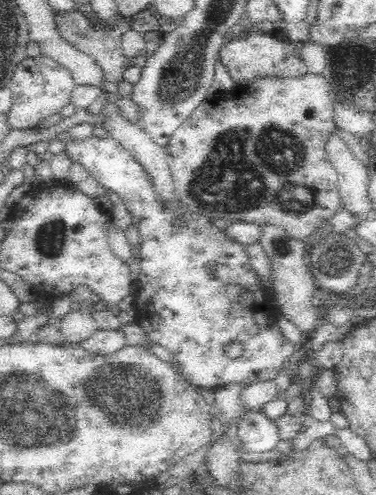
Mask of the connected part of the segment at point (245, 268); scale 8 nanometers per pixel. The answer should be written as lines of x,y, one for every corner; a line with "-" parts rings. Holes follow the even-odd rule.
104,136
103,139
94,137
88,141
78,143
68,141
66,142
66,148
69,158
72,162
81,163
86,168
86,171
88,171
90,176
99,182
100,186
105,187
105,189
110,189
110,191
114,191
114,193
119,195
124,205
126,205
128,213
130,213
132,226
138,227
140,233
138,244
140,249
140,251
138,251
138,253
140,253
140,274
139,280
136,283
137,288
135,292
134,311
137,313
137,317
134,321
144,330
144,332
146,332
146,334
148,334
148,338
150,338
152,343
162,346
174,356
174,359
180,363
184,376
186,376
194,386
206,387
214,391
230,384
242,386
245,388
255,383
272,382
273,379
276,379
276,377
278,377
278,375
280,375
280,373
286,369
286,367
290,367
290,381
296,379
298,375
298,366
300,363
310,360
310,344
308,340
305,339
305,337
302,338
301,343
296,345
296,343
292,343
292,341
289,341
283,336
281,329
276,324
278,313
276,311
277,306
273,301
273,296
271,295
271,291
265,287
262,280
252,268
252,265
250,264
250,257
248,257
247,246
243,243
238,243
238,241
235,239
232,239
227,234
226,230
222,230
214,226
214,223
209,217
192,211
178,197
176,197
175,200
174,198
164,199
161,196
161,193
155,188
152,176
149,173
146,173
145,167
141,163
138,163
138,160
133,159
133,157
128,152
124,151
124,149
122,149
118,143
112,141
112,139
-
209,263
214,263
214,271
212,271
212,273
207,271
206,265
-
231,340
238,340
244,345
244,353
236,360
228,360
223,353
223,346
-
294,355
303,356
301,361
298,362
298,366
294,365
292,367
292,365
290,365
290,357
294,357

